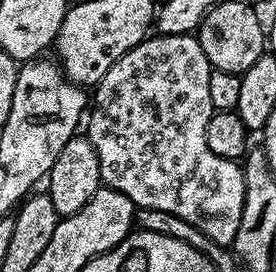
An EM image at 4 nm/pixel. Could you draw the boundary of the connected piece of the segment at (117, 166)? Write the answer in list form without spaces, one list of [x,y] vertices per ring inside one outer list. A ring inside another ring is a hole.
[[[157,34],[131,48],[131,52],[127,52],[127,56],[117,61],[111,68],[111,72],[107,72],[107,76],[103,76],[103,80],[97,83],[91,94],[91,109],[87,114],[87,126],[89,122],[87,136],[99,156],[101,181],[108,189],[123,192],[123,196],[127,196],[134,207],[159,208],[160,211],[179,216],[181,220],[186,220],[193,227],[199,228],[213,242],[227,248],[232,245],[243,212],[243,174],[238,161],[217,156],[215,152],[211,152],[211,148],[207,148],[207,124],[214,112],[211,104],[211,67],[207,56],[203,56],[203,48],[199,40],[193,34]]]

